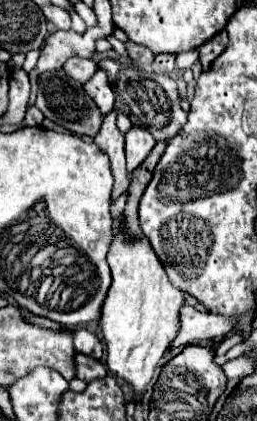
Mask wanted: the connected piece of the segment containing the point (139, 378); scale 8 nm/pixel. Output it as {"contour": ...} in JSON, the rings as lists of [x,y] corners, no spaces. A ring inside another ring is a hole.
{"contour":[[[122,232],[114,236],[108,264],[112,270],[112,290],[108,292],[100,318],[100,328],[108,346],[106,366],[114,376],[124,378],[136,396],[146,390],[154,376],[154,368],[176,336],[184,294],[168,282],[164,266],[146,238],[128,242]]]}

